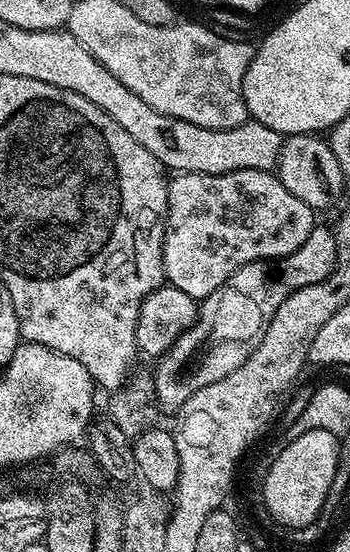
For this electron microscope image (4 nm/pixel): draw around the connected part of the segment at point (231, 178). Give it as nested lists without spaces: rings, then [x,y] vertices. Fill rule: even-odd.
[[[238,169],[234,173],[222,173],[221,175],[211,175],[210,173],[173,174],[168,180],[168,219],[164,223],[164,278],[167,286],[182,289],[182,293],[186,293],[190,298],[202,301],[207,295],[214,293],[214,289],[218,289],[218,285],[222,285],[238,269],[263,259],[281,259],[294,253],[294,249],[303,245],[306,237],[310,237],[310,233],[317,227],[316,215],[317,212],[313,207],[306,205],[306,201],[294,197],[294,193],[290,193],[290,189],[286,189],[286,185],[282,185],[280,178],[272,171]]]

